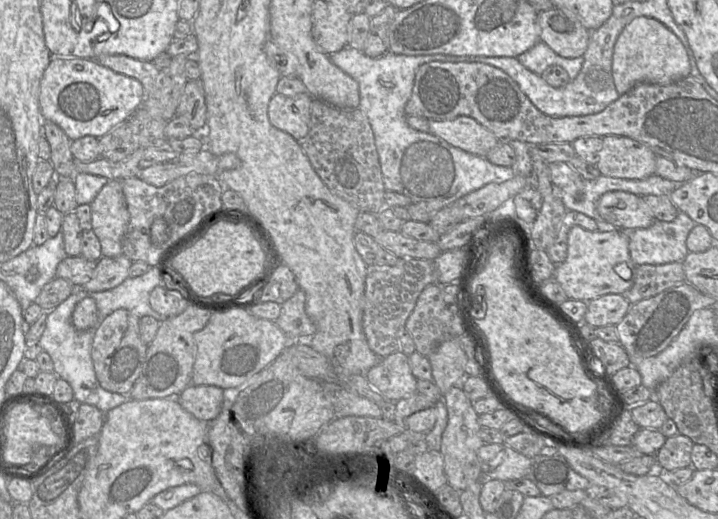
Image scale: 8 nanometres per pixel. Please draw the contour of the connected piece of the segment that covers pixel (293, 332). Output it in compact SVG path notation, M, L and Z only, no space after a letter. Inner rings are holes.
M301 289L281 305L281 313L275 320L277 326L289 337L313 336L316 326L305 310L306 295Z

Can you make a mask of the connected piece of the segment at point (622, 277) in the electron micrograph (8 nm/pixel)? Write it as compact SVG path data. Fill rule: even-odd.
M577 225L570 229L567 256L562 263L556 265L553 275L568 299L588 303L603 295L624 294L633 286L636 265L629 252L628 232L631 231L588 231Z

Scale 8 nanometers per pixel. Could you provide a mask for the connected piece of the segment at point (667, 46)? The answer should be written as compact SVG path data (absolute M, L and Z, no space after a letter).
M640 16L627 24L619 34L613 51L612 76L622 95L638 83L669 84L690 75L690 62L681 41L660 21Z

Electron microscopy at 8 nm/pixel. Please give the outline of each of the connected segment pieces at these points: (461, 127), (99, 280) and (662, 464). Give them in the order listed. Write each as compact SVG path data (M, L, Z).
M458 116L452 120L429 119L429 130L452 146L482 157L500 142L490 130L469 116Z
M124 254L117 257L101 257L96 263L91 279L75 288L82 288L88 292L112 289L129 277L132 263Z
M676 434L666 439L664 445L655 454L657 468L664 470L664 475L679 468L692 466L691 454L694 442L683 434Z

